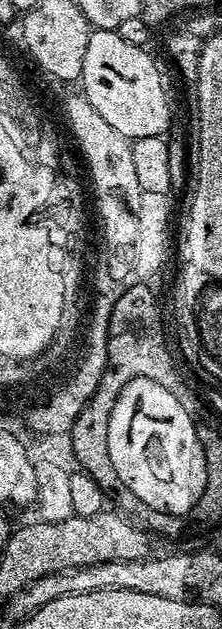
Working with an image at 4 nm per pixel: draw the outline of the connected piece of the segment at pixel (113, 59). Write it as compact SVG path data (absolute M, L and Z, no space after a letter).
M94 30L87 41L87 57L83 57L80 90L95 105L99 117L130 141L165 135L171 127L169 95L161 71L149 53L144 47L123 41L116 31Z

